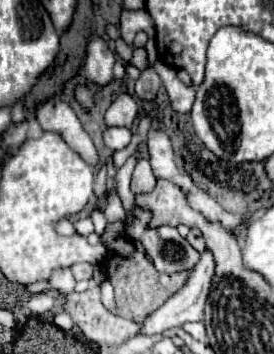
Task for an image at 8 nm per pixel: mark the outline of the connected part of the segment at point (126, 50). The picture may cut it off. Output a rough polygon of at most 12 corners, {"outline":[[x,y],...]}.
{"outline":[[123,39],[115,41],[115,51],[123,61],[131,61],[135,47]]}

